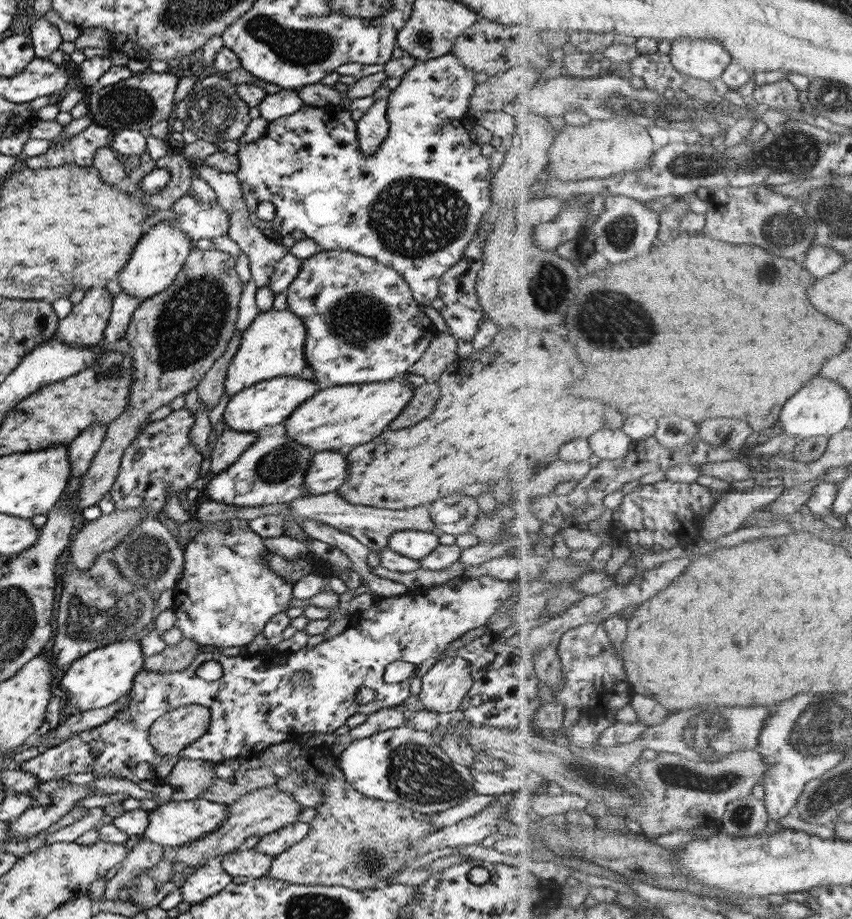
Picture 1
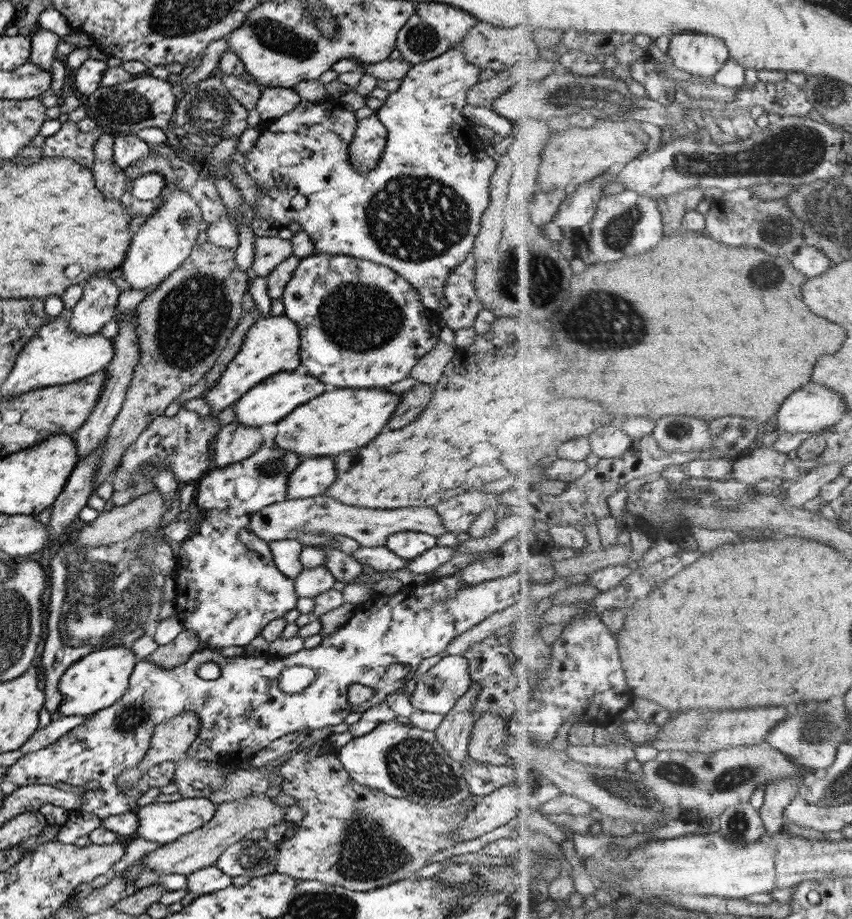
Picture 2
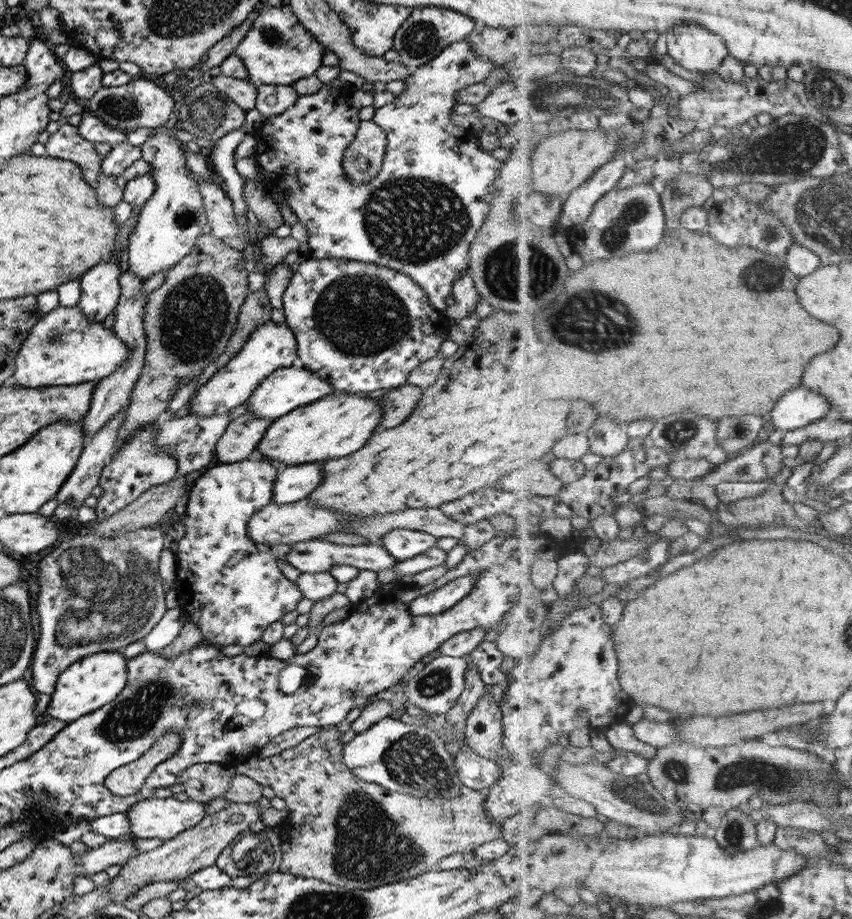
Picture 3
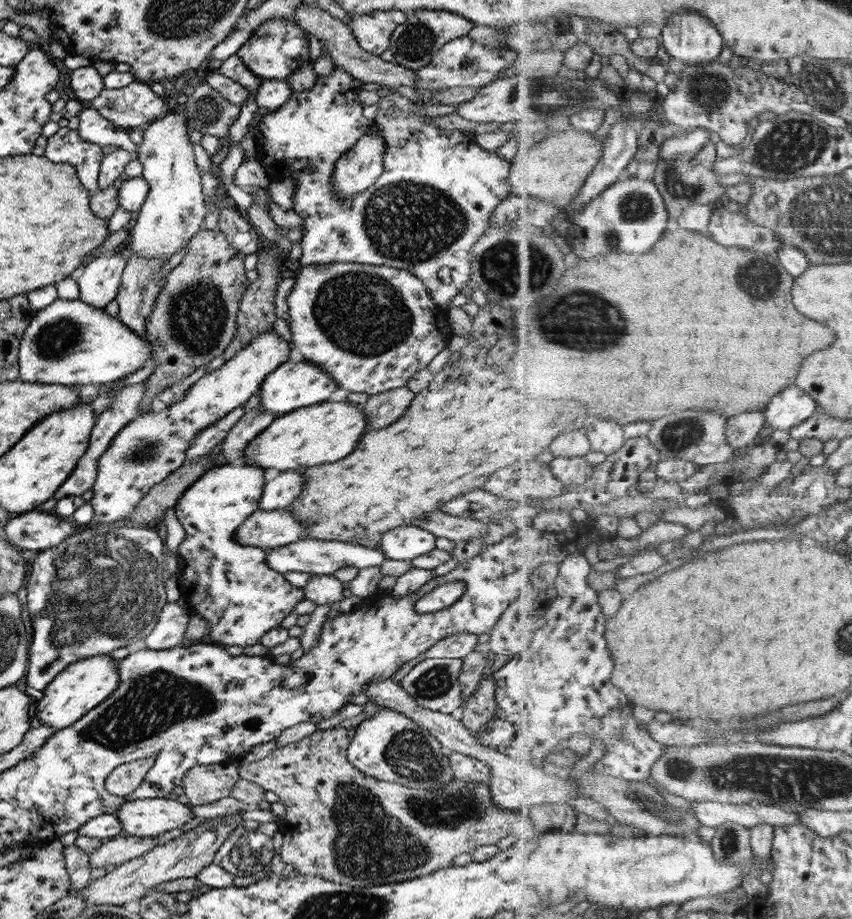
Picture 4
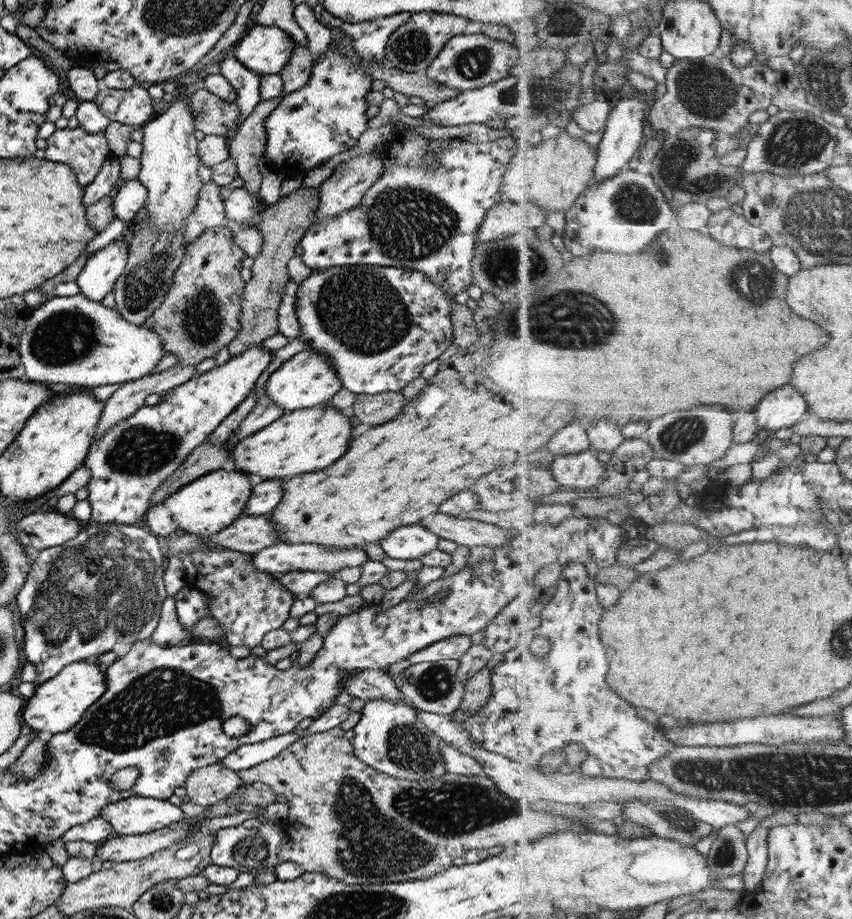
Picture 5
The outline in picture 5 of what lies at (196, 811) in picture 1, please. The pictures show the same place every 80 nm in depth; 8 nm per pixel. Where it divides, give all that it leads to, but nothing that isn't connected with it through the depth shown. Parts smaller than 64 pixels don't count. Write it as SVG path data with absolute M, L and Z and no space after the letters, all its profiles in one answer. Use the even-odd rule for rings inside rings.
M127 797L106 804L99 812L99 818L109 823L113 836L149 834L173 822L185 818L177 801L171 799L150 799L147 797Z

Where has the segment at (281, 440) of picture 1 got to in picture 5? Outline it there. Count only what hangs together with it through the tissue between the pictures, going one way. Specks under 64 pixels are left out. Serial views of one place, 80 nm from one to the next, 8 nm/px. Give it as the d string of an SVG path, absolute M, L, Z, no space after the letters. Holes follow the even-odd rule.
M220 468L184 484L160 503L151 505L141 520L152 534L165 537L175 528L182 528L184 532L205 540L209 535L219 532L236 518L243 516L242 508L250 494L249 475L235 470L227 472ZM200 544L194 552L180 552L179 560L182 561L183 572L186 572L186 584L193 589L202 590L206 594L206 611L208 616L213 617L223 629L219 642L224 646L247 646L253 648L260 644L262 636L269 631L279 628L284 620L289 616L289 607L295 600L294 596L288 591L283 590L282 586L276 582L274 574L261 572L250 564L252 554L235 552L228 548L218 548L218 546L208 546Z

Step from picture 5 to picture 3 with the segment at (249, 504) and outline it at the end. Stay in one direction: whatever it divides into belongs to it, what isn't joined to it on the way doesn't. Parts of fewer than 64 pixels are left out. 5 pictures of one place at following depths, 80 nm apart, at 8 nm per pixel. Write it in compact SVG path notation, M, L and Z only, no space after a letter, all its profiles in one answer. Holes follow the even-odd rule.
M320 462L281 467L272 484L270 502L289 504L306 496L323 480Z

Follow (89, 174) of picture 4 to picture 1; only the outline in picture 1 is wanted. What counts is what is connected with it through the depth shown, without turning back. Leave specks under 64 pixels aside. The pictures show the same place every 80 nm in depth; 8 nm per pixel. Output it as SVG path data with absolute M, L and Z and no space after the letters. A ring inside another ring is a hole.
M90 125L68 139L54 139L43 152L33 157L24 157L24 166L35 170L43 167L56 167L73 163L81 167L92 166L95 151L105 145L109 129Z

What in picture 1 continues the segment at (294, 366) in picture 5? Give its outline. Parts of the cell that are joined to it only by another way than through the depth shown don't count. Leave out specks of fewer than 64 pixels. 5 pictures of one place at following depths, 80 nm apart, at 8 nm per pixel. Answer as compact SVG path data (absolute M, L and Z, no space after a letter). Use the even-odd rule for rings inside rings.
M276 376L272 379L262 380L229 397L222 419L225 422L225 427L229 427L231 430L256 433L257 430L261 430L265 426L281 424L294 408L311 398L317 391L318 387L313 380L308 381L299 377Z

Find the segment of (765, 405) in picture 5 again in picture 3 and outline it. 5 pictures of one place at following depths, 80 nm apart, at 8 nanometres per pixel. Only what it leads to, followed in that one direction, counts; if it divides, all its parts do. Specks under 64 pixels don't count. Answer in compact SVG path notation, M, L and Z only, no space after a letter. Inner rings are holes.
M806 386L787 391L771 412L772 424L782 432L816 423L831 412L830 402Z

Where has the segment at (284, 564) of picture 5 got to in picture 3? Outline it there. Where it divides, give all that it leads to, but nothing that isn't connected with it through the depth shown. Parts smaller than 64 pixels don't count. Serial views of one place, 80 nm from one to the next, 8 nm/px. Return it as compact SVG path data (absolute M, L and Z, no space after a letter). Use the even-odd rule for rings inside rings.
M320 538L309 539L303 542L296 542L291 544L287 554L279 555L276 562L278 564L286 561L289 566L295 567L297 570L303 572L328 572L328 570L336 564L349 564L358 568L358 570L372 570L373 572L379 572L379 570L385 570L394 564L397 564L397 560L389 556L384 551L383 547L371 545L371 544L357 544L357 545L341 545L331 542L321 541Z

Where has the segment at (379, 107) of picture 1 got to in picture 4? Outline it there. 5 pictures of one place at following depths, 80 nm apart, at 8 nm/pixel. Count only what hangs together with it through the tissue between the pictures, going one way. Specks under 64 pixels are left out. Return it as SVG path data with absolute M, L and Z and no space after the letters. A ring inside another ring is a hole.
M368 127L334 162L330 184L335 195L349 201L349 198L364 192L382 173L382 158L386 143L381 132L369 137Z

